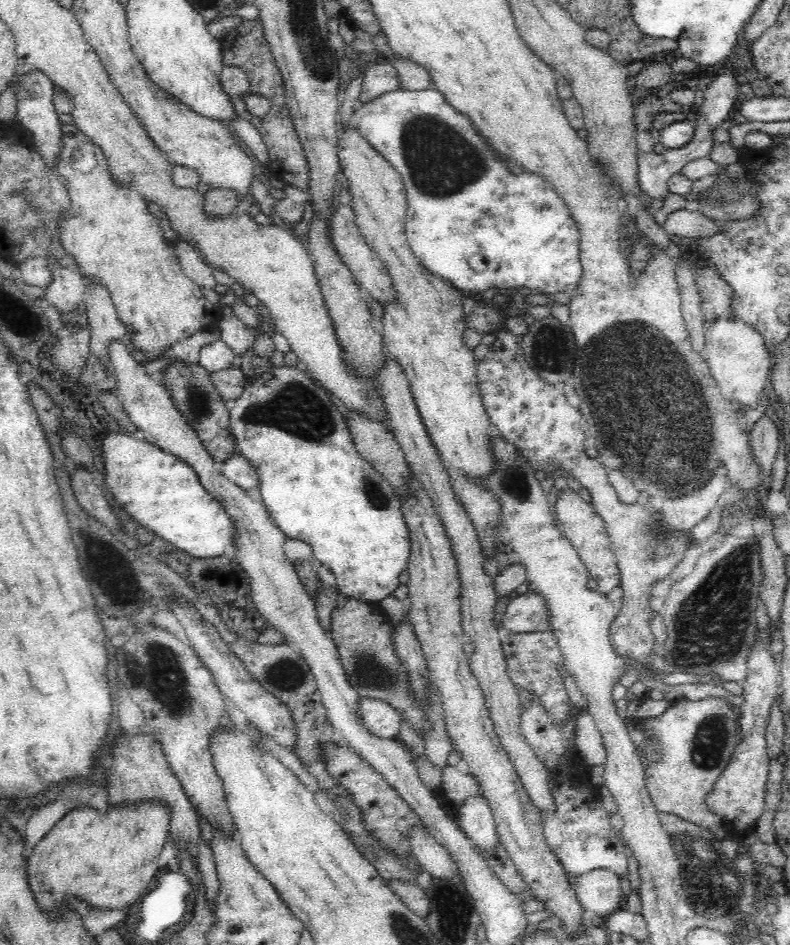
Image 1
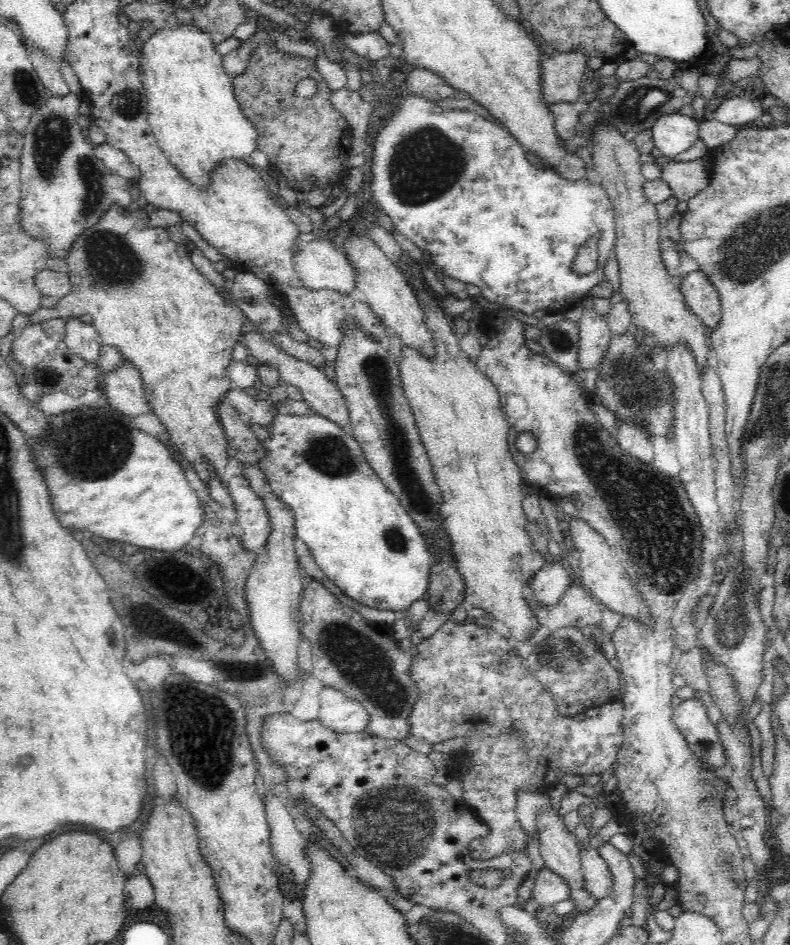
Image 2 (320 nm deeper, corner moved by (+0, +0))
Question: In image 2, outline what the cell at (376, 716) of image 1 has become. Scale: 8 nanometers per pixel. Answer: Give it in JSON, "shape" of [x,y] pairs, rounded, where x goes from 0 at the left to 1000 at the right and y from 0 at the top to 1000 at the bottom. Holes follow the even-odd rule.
{"shape":[[[409,726],[404,734],[403,763],[423,775],[456,775],[466,768],[466,752],[433,731]]]}

